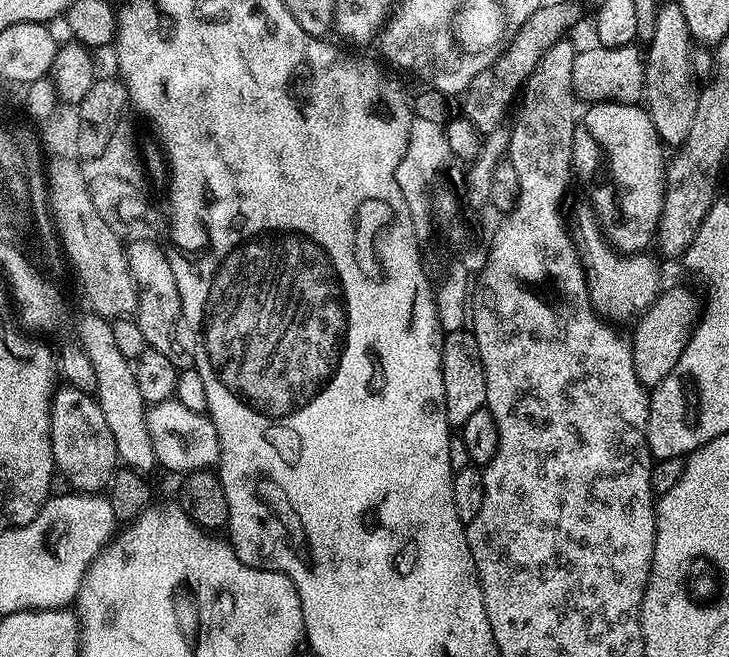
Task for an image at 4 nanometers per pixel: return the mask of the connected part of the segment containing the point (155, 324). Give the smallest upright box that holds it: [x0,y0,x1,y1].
[126,239,195,370]

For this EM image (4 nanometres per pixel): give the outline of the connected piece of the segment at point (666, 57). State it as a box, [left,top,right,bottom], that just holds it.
[642,3,698,146]

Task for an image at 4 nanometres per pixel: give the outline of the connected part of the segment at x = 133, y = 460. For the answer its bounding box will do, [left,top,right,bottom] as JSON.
[79,314,157,474]

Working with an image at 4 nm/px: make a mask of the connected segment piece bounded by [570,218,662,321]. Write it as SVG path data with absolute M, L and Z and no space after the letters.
M596 218L578 221L570 235L580 254L580 263L584 266L588 298L592 301L593 308L608 308L610 315L631 321L645 313L656 301L662 291L660 268L648 254L625 254L614 248L606 239L600 221Z

